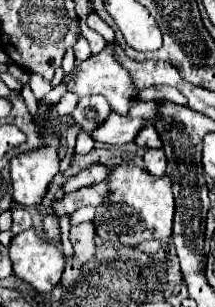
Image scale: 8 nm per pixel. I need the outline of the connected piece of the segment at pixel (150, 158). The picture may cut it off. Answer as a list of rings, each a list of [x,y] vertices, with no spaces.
[[[146,149],[144,153],[146,171],[154,177],[162,177],[166,173],[166,157],[162,149]]]

